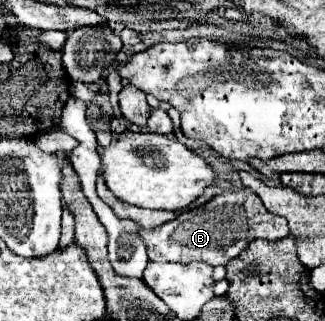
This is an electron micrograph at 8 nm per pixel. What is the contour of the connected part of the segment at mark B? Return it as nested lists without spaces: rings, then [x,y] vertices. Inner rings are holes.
[[[234,189],[224,191],[222,195],[214,197],[204,207],[182,211],[174,221],[164,223],[162,227],[140,231],[138,237],[146,245],[146,253],[150,261],[174,261],[174,263],[192,263],[192,261],[204,261],[210,267],[226,265],[230,259],[242,253],[242,249],[252,239],[268,239],[278,241],[290,235],[288,223],[284,217],[270,215],[258,195],[250,189]]]

